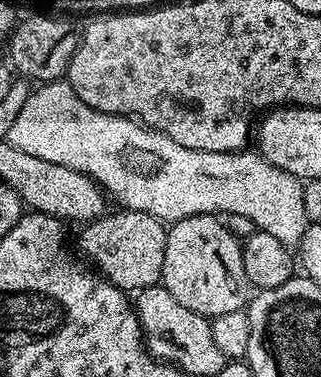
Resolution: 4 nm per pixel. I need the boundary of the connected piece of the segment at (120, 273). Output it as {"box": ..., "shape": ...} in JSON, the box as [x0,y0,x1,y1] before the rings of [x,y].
{"box":[82,209,166,291],"shape":[[[122,209],[117,212],[107,212],[83,228],[86,229],[82,233],[83,251],[94,260],[93,268],[107,282],[123,291],[139,291],[157,286],[162,276],[162,259],[166,246],[163,222],[135,209]]]}

